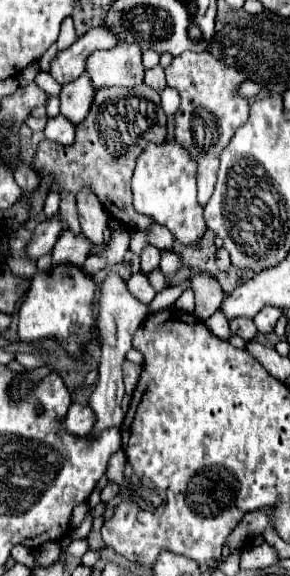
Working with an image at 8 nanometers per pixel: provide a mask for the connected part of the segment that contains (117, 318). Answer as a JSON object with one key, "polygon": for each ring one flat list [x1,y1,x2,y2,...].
{"polygon":[[108,275,106,281,102,283,102,295,100,295,100,305,98,305,98,329,100,329,100,377,98,377,98,385,90,395,90,407,94,409,96,415,96,429,108,429,114,425,122,425,124,413,120,409,122,397,124,397,124,383,122,383,122,361,126,357,126,353,132,347,132,335,136,333,136,329,142,325,142,321,146,319,148,313,148,305,140,303,138,299,132,297,132,293,128,291,126,283,118,277,118,275]]}

